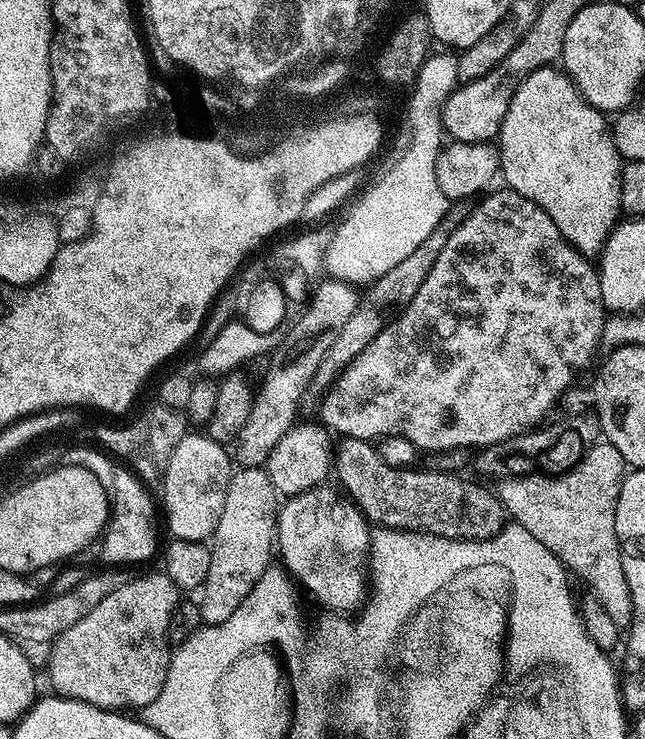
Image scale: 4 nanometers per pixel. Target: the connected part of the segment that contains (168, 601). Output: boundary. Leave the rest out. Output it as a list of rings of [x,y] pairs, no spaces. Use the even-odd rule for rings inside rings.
[[[163,574],[157,576],[140,576],[129,579],[126,586],[118,586],[114,594],[102,598],[82,622],[74,622],[70,630],[57,636],[52,653],[46,665],[48,680],[52,683],[51,691],[61,698],[81,700],[93,704],[95,708],[105,710],[143,710],[162,690],[168,673],[170,643],[167,627],[172,611],[182,600],[180,589]]]

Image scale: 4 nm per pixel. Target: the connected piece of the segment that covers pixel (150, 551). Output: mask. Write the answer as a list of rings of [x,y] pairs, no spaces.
[[[121,466],[120,467],[120,476],[116,476],[116,492],[115,494],[110,496],[110,515],[108,518],[107,525],[102,533],[102,539],[99,541],[100,544],[100,556],[102,559],[105,560],[105,565],[108,566],[128,566],[124,564],[140,564],[143,562],[143,560],[148,560],[151,558],[152,555],[157,555],[158,552],[158,544],[156,548],[156,516],[158,520],[158,504],[156,501],[156,504],[154,501],[152,501],[152,496],[150,493],[147,492],[146,489],[144,489],[144,484],[142,481],[139,480],[138,477],[135,476],[134,473],[131,472],[132,470],[129,470],[127,467]]]

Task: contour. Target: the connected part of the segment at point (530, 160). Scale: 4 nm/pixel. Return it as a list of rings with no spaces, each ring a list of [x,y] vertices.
[[[552,66],[540,68],[516,85],[508,113],[499,128],[499,171],[511,191],[529,196],[539,208],[546,210],[546,214],[550,214],[554,226],[558,226],[564,239],[582,255],[592,258],[604,251],[609,234],[622,216],[622,157],[612,141],[610,124],[605,113],[585,102],[567,75],[563,71],[555,70]]]

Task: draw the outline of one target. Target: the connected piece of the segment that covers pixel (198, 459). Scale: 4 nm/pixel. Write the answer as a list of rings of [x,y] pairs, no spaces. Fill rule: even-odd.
[[[189,434],[178,442],[178,450],[168,459],[168,463],[163,465],[164,472],[164,504],[162,500],[162,516],[168,519],[168,528],[171,535],[177,540],[199,540],[207,541],[212,532],[218,526],[218,518],[222,518],[222,506],[226,506],[226,490],[234,471],[234,460],[229,449],[225,445],[219,444],[216,440],[211,440],[208,435]]]

